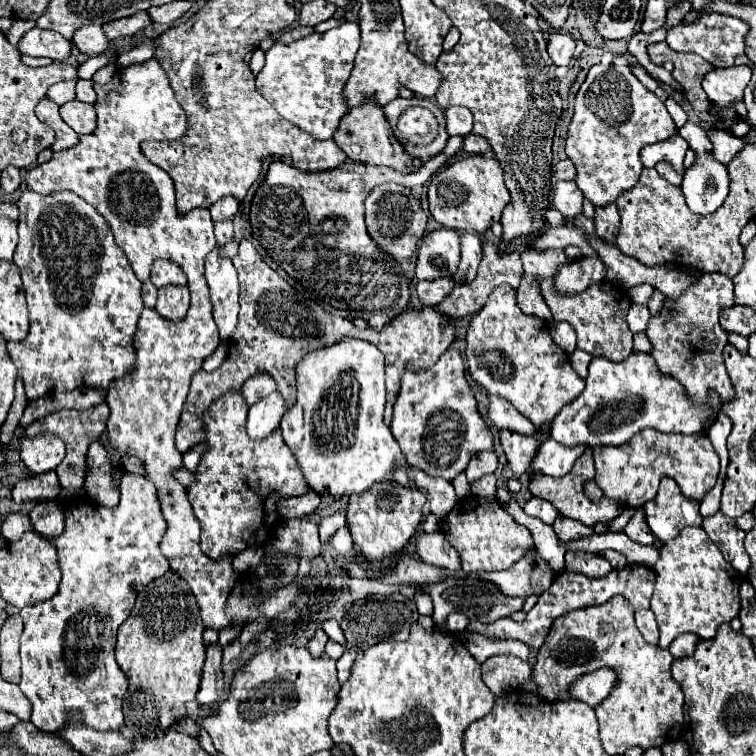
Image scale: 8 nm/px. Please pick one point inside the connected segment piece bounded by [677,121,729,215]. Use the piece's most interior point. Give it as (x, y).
(705, 185)

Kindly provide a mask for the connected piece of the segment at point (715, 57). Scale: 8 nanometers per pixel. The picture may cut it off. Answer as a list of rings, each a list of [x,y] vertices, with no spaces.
[[[721,15],[721,17],[701,17],[701,19],[697,19],[693,25],[677,25],[677,27],[673,27],[673,29],[669,29],[669,35],[667,35],[667,45],[673,49],[673,51],[693,51],[693,53],[697,53],[697,55],[701,55],[705,61],[709,61],[713,67],[733,67],[733,65],[749,65],[751,69],[753,69],[753,65],[751,65],[751,61],[747,59],[747,55],[745,55],[745,33],[747,33],[747,23],[743,23],[743,21],[739,21],[739,19],[735,19],[735,17],[729,17],[729,15]]]

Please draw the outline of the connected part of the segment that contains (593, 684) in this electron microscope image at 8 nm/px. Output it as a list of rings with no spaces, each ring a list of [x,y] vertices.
[[[599,669],[595,673],[575,679],[575,683],[571,683],[569,693],[571,699],[595,707],[607,697],[607,693],[611,693],[613,687],[615,687],[615,673],[611,673],[611,669]]]

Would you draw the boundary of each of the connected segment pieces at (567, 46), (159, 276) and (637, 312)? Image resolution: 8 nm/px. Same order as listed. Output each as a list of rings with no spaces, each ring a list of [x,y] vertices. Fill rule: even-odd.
[[[551,33],[547,49],[555,65],[569,65],[575,51],[575,39],[567,33]]]
[[[159,259],[151,267],[151,281],[157,289],[167,287],[167,285],[187,285],[187,275],[183,273],[183,269],[177,263]]]
[[[631,305],[629,315],[627,315],[627,323],[629,323],[631,333],[643,333],[647,329],[649,317],[651,317],[651,313],[649,313],[647,305]]]

